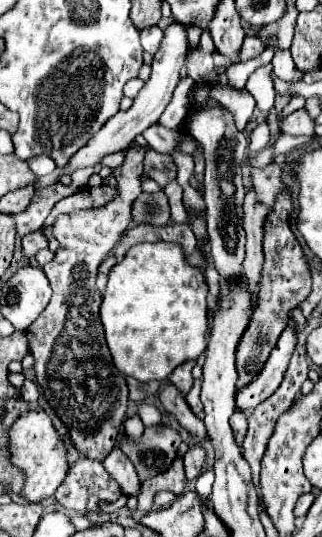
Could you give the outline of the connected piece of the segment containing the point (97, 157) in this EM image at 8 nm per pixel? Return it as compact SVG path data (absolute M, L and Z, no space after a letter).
M172 23L164 29L164 39L160 43L160 49L156 51L154 55L154 61L152 61L152 75L150 79L144 83L144 87L140 89L140 93L136 95L132 107L126 111L126 113L116 113L110 121L106 121L100 131L76 153L70 157L70 161L64 165L64 167L56 167L50 175L42 177L42 179L36 179L34 183L34 189L42 189L42 187L50 187L54 183L60 181L62 175L72 175L76 169L82 169L82 167L94 167L98 165L106 155L110 153L118 153L122 149L126 149L134 137L138 133L142 133L144 129L148 129L152 123L156 123L162 115L162 111L166 109L166 105L170 103L172 99L172 91L180 79L180 69L182 69L182 63L184 63L184 57L186 57L186 31L184 31L184 25L182 23Z

